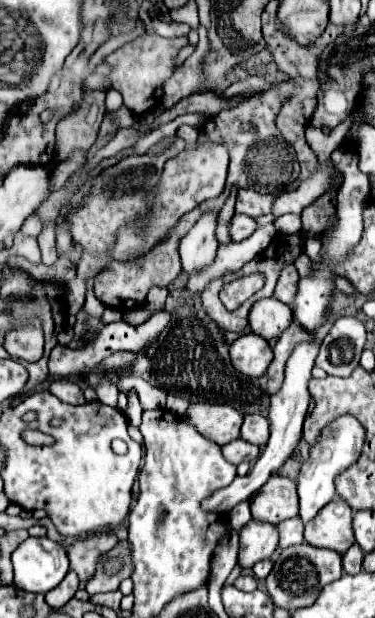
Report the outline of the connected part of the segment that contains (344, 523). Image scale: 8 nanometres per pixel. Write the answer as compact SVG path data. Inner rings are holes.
M345 500L329 502L309 524L305 524L305 542L343 554L355 544L351 520L353 512Z

